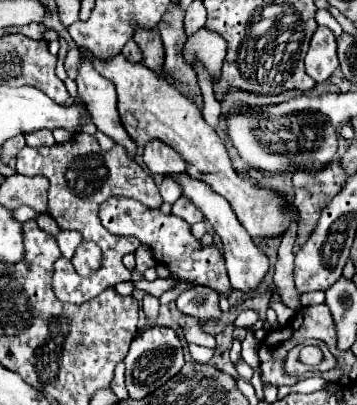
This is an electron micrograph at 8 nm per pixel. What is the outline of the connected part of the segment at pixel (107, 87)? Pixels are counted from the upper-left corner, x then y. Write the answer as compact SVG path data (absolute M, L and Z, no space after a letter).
M83 59L75 81L79 97L87 105L91 121L97 125L97 129L119 143L123 149L127 149L129 157L135 159L137 145L135 141L131 141L131 137L127 137L127 131L119 121L119 111L115 109L115 87L111 85L111 81L101 77L87 59Z

